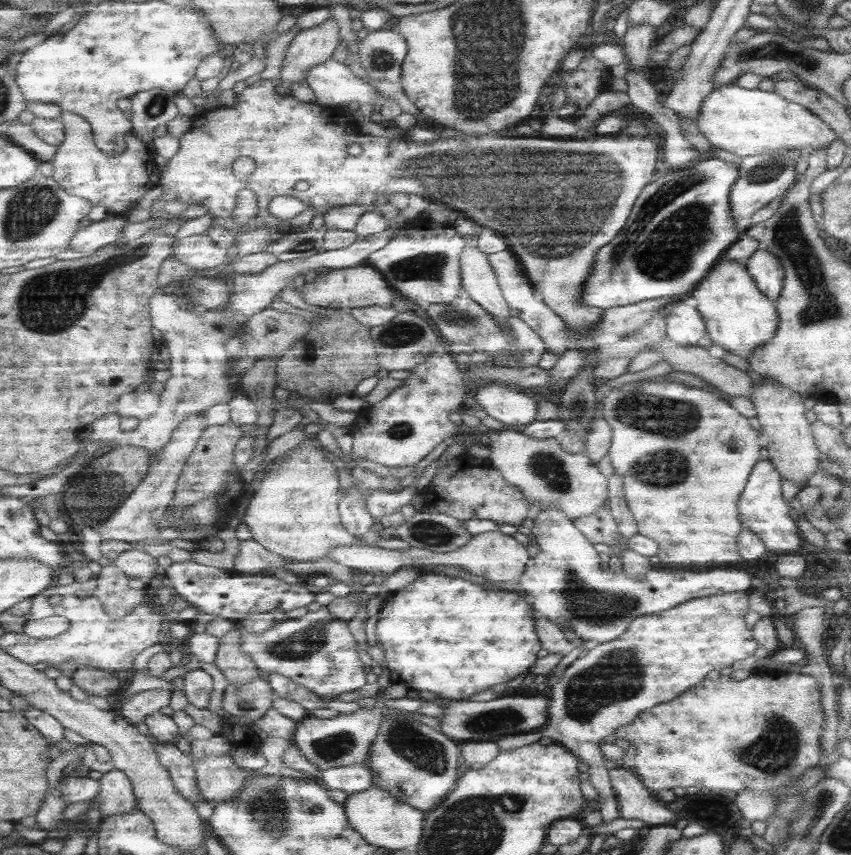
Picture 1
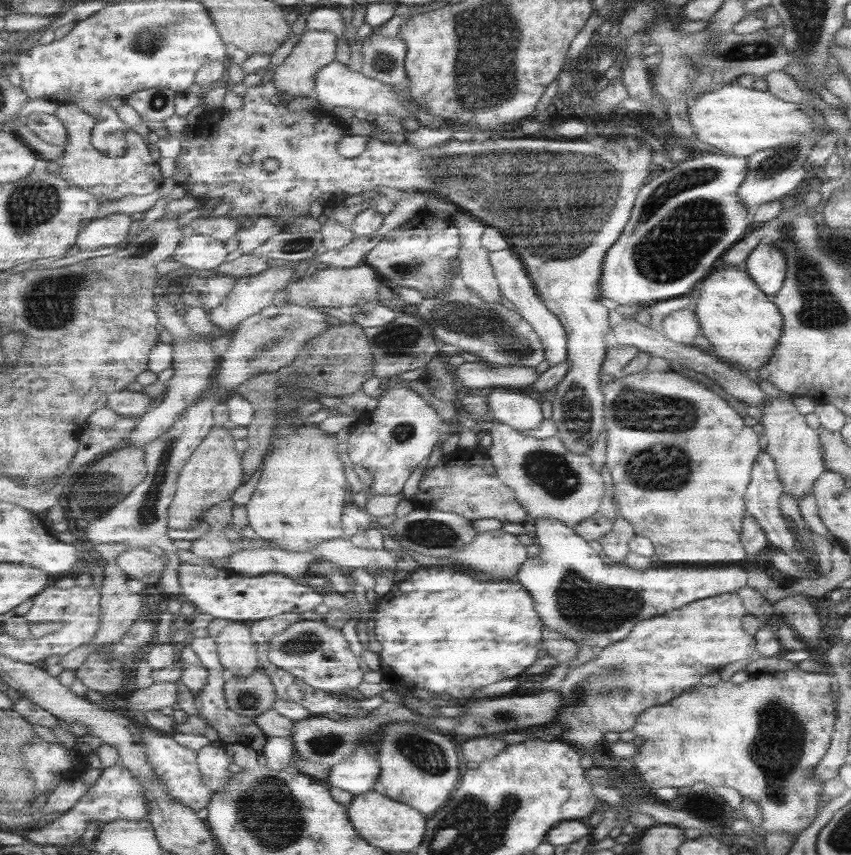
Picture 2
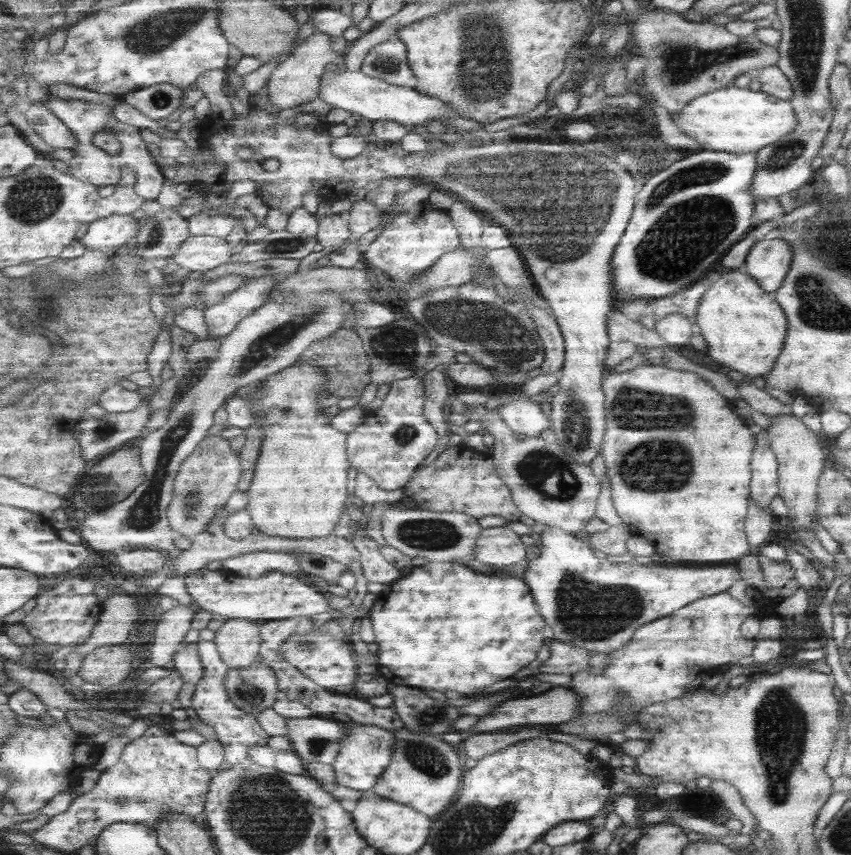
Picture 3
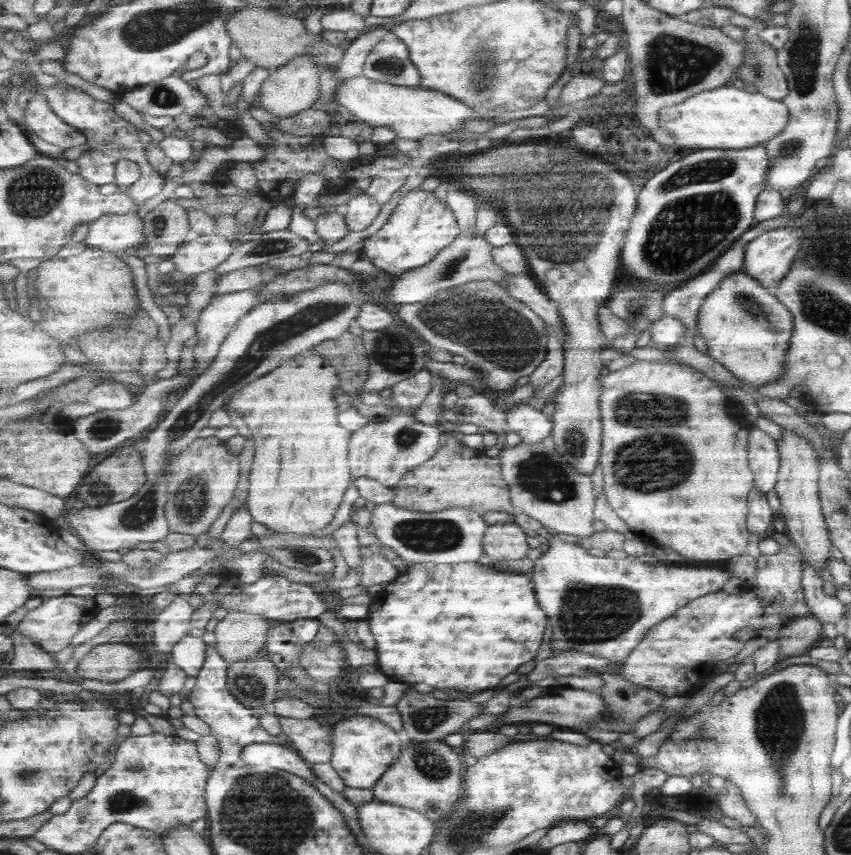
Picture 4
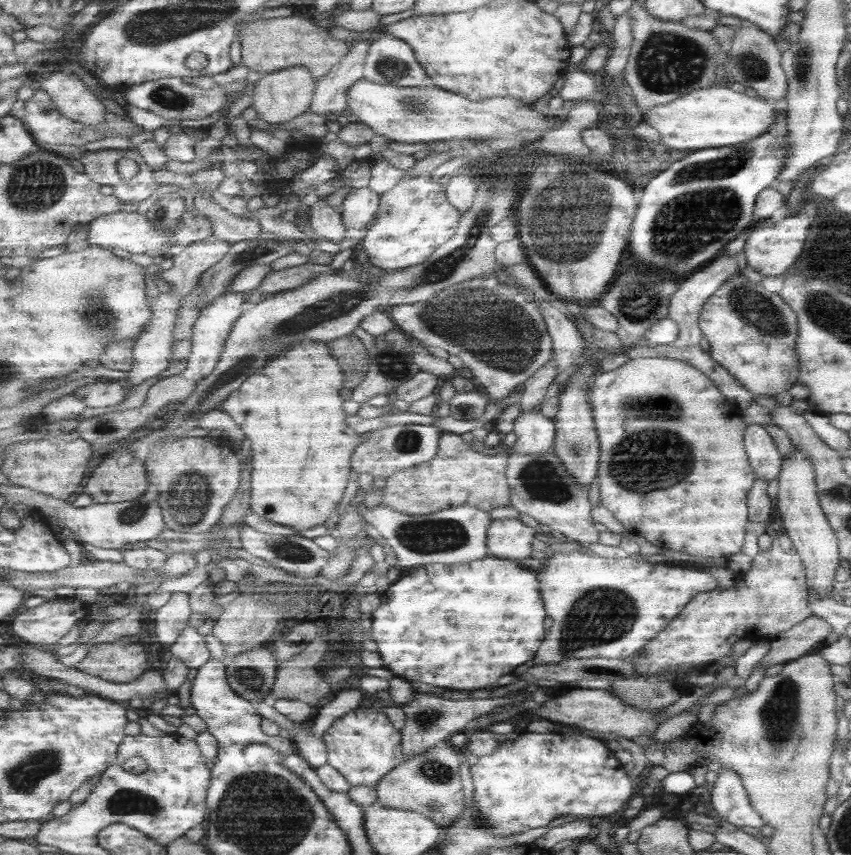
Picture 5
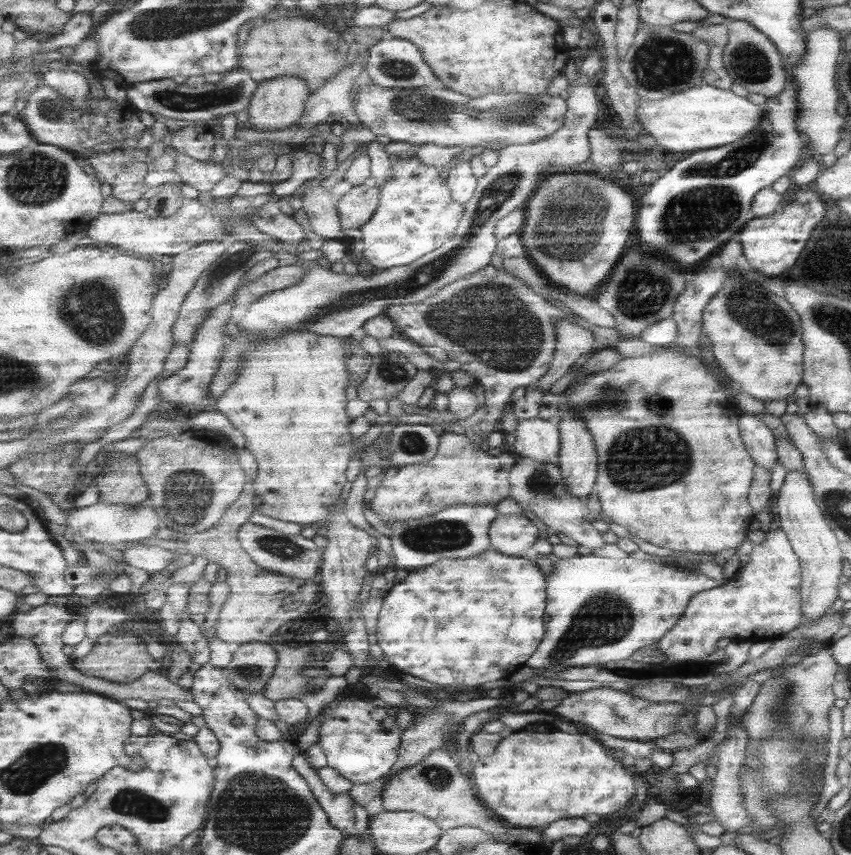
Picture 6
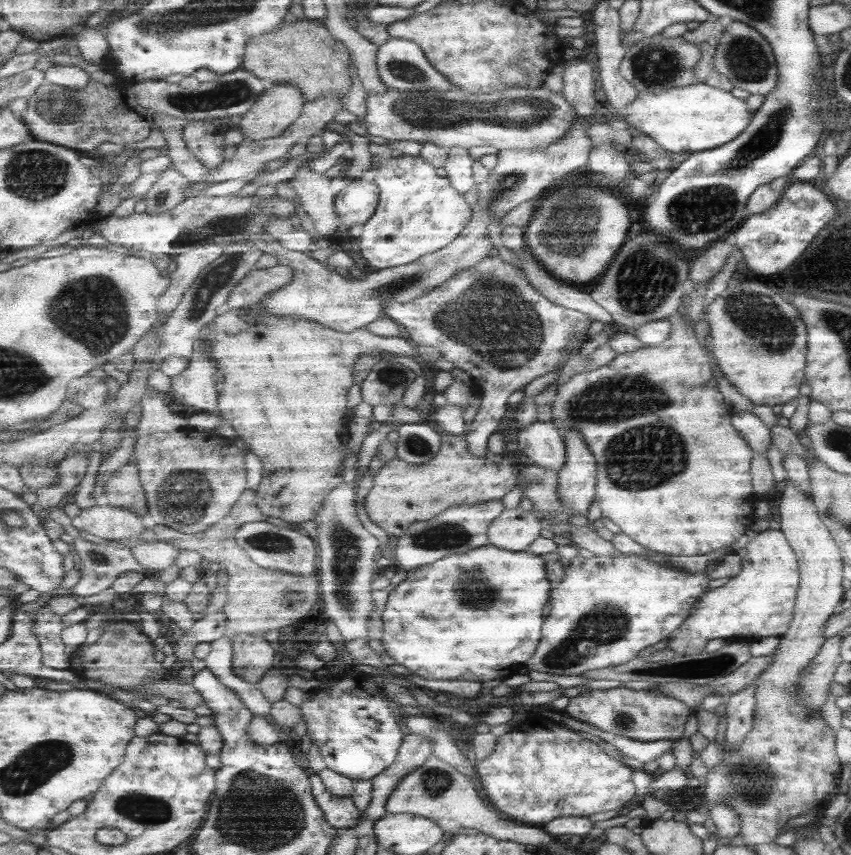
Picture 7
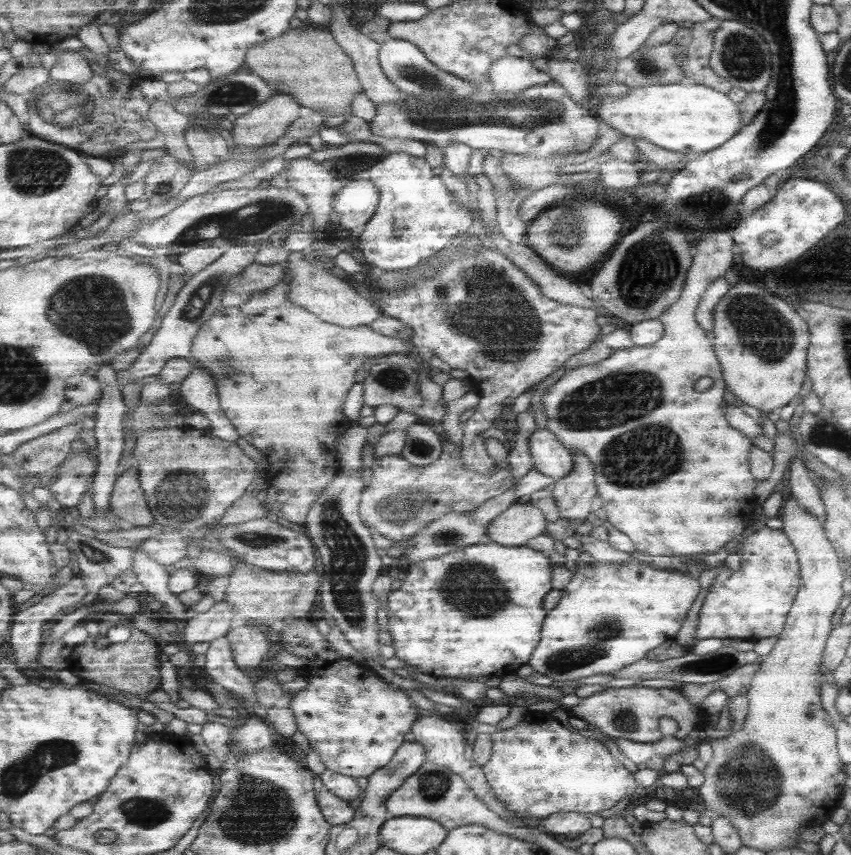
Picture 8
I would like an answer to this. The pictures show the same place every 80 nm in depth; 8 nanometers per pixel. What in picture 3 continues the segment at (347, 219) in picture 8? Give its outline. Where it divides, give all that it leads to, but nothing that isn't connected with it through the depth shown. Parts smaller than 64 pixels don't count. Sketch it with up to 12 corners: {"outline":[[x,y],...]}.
{"outline":[[366,197],[348,215],[351,242],[381,222],[382,210]]}

